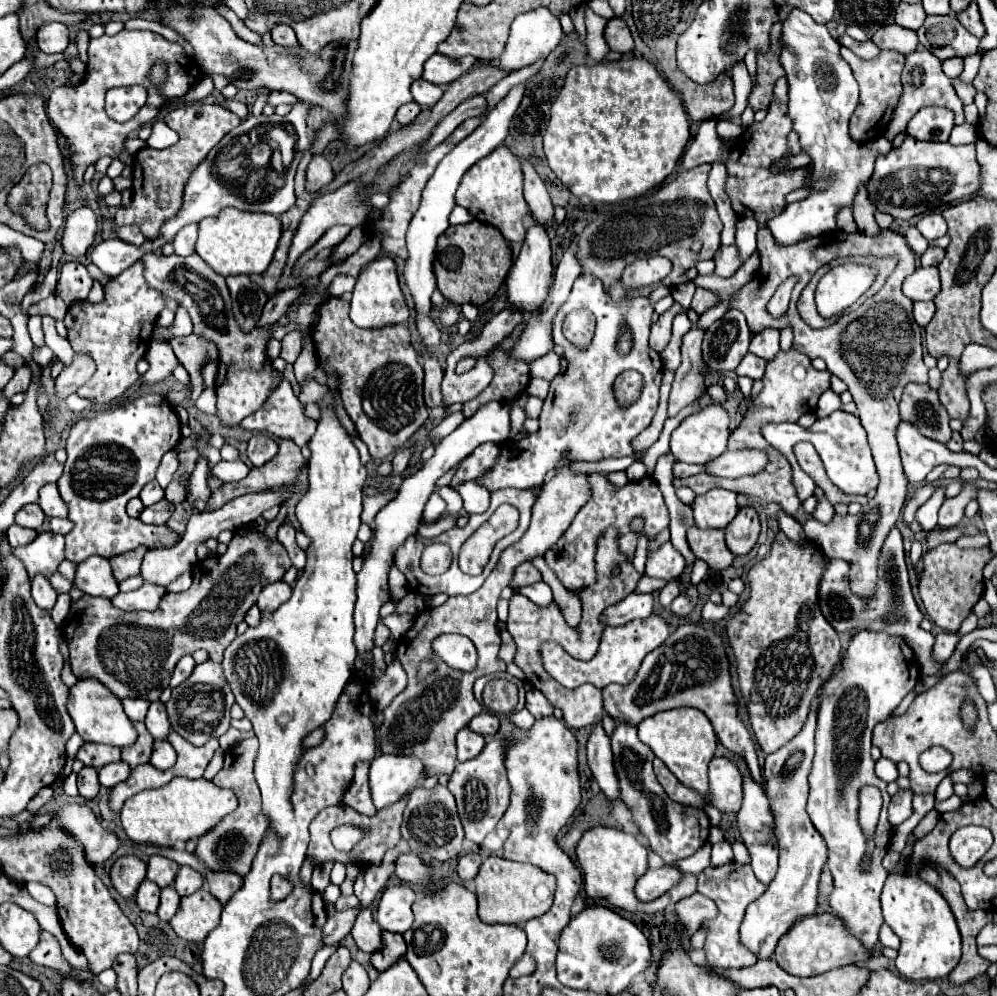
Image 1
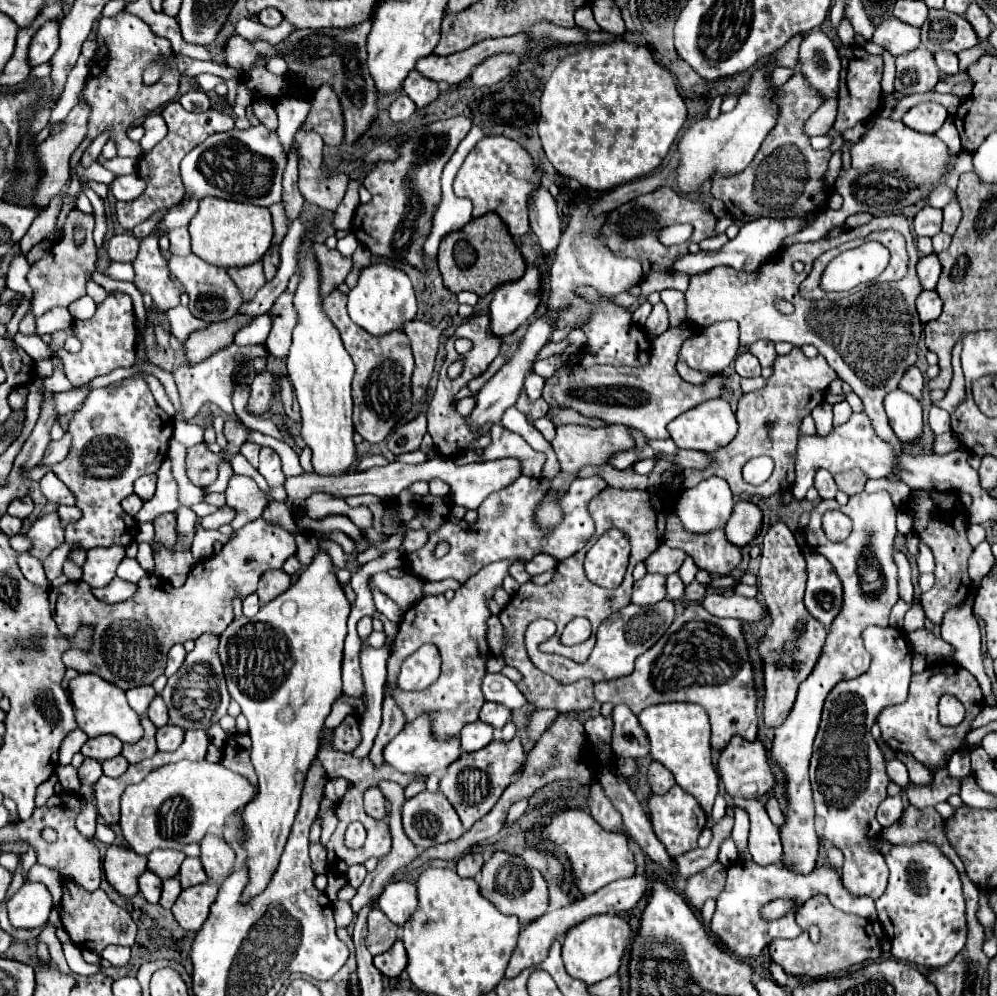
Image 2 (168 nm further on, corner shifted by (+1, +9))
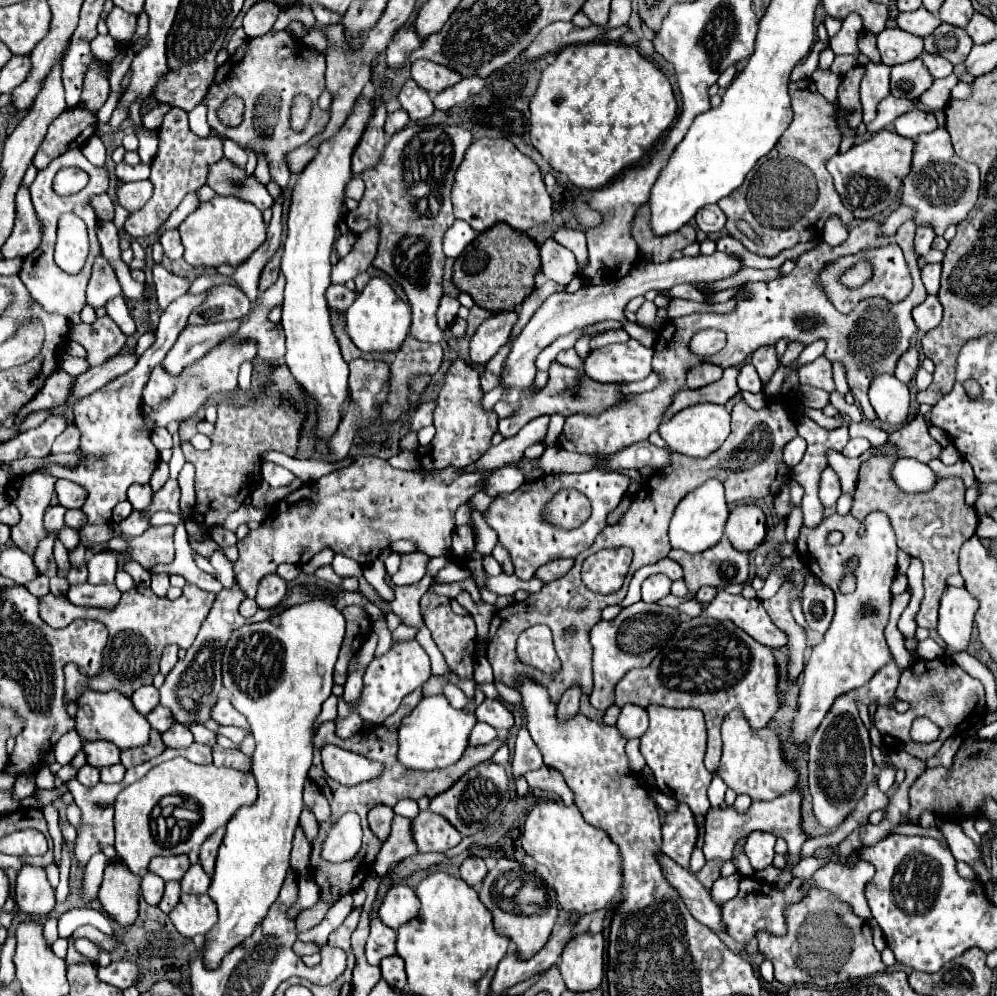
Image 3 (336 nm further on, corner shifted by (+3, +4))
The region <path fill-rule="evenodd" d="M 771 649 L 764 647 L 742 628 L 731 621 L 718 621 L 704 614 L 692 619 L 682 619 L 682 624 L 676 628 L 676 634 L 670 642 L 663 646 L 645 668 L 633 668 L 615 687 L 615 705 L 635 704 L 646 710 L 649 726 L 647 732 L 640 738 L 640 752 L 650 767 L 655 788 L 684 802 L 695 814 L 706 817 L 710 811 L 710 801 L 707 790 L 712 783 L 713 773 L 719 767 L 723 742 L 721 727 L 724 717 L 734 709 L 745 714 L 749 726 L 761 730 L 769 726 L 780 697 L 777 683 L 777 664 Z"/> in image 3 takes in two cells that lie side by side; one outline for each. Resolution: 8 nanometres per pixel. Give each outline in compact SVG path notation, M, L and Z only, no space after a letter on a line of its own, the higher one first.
M704 614L692 619L682 619L682 624L676 628L676 634L670 642L663 646L645 668L633 668L615 687L615 705L622 707L625 704L635 704L642 708L650 705L659 705L677 709L695 708L702 711L707 726L707 749L704 764L711 773L716 773L719 767L723 742L721 740L721 727L724 717L734 709L745 714L749 726L754 730L761 730L769 726L780 697L777 683L777 664L771 649L764 647L742 628L731 621L718 621L706 617Z
M650 705L645 708L649 726L647 732L640 738L640 752L650 767L655 788L684 802L695 814L706 817L710 811L710 801L707 790L712 783L713 773L706 769L704 764L707 749L707 726L704 714L695 708L677 709L659 705Z

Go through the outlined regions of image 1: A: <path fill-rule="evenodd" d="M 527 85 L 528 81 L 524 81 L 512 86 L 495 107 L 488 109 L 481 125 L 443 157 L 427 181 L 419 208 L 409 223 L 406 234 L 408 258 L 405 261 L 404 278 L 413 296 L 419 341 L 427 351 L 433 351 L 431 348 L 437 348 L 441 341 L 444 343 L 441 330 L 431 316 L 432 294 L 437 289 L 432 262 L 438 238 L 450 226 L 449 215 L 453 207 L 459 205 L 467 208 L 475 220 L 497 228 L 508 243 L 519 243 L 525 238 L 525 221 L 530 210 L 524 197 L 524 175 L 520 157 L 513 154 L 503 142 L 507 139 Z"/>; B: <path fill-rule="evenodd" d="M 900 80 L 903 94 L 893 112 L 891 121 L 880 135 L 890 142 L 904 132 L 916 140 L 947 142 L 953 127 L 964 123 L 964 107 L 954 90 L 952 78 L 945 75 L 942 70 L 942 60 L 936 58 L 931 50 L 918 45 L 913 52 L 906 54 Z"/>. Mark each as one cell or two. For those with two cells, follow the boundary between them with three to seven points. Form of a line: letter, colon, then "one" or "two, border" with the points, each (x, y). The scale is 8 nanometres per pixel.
A: two, border (502, 145), (495, 147), (479, 159), (462, 176), (454, 193), (454, 202), (456, 204)
B: two, border (956, 124), (955, 113), (949, 107), (926, 105), (908, 121), (906, 131)

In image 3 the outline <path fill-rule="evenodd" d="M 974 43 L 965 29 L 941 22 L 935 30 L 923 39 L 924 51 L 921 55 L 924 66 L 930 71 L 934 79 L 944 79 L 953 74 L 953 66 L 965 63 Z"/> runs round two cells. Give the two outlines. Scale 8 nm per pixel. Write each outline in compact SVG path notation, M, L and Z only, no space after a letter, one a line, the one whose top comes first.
M941 22L935 30L923 39L923 53L942 56L953 66L965 63L974 43L965 29Z
M922 53L921 55L924 66L930 71L934 79L944 79L953 74L953 64L949 63L942 56L936 54Z

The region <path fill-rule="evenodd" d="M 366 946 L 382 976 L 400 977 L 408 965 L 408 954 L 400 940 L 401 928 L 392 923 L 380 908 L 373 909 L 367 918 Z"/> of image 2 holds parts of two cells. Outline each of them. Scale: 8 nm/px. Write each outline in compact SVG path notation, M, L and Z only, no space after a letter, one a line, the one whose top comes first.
M380 908L373 909L367 918L368 935L366 946L372 956L378 956L389 951L400 939L401 928L392 923Z
M397 940L389 951L373 956L373 962L382 976L400 977L408 965L408 954L402 940Z

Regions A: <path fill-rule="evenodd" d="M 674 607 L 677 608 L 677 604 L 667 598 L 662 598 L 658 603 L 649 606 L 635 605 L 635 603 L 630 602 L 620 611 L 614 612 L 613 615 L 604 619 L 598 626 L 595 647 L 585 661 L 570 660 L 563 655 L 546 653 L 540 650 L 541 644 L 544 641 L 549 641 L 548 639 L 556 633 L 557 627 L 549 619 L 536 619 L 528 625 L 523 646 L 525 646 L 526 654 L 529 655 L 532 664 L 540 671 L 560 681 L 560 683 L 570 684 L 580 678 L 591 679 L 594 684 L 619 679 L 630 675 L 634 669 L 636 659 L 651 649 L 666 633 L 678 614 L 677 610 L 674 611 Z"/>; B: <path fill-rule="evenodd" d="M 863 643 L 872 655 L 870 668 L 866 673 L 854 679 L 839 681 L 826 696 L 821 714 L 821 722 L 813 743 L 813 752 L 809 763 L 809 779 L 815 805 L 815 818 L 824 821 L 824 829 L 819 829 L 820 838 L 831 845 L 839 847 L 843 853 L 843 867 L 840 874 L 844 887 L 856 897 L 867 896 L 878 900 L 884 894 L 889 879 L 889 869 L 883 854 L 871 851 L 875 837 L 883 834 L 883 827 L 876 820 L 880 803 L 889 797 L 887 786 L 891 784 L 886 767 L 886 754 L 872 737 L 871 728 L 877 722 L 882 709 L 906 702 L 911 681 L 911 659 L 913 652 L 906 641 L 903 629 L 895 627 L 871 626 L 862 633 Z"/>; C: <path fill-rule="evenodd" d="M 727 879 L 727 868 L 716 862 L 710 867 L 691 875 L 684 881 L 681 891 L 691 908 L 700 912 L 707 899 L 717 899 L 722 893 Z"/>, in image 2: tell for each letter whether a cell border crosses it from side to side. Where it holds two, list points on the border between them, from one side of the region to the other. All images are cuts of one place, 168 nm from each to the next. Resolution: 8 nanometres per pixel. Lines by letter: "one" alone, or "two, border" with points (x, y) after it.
A: one
B: one
C: one

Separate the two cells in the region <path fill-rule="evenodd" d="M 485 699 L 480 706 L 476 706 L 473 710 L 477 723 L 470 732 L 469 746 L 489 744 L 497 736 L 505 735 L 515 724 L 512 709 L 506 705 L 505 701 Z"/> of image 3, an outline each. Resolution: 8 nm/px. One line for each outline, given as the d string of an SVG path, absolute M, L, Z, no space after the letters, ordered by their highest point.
M485 699L480 706L476 706L475 710L473 710L476 721L488 724L495 728L499 734L505 735L515 724L512 709L506 705L505 701Z
M477 722L470 732L468 745L473 747L484 746L484 744L489 744L489 742L496 739L497 736L499 737L501 734L495 728L488 724Z

